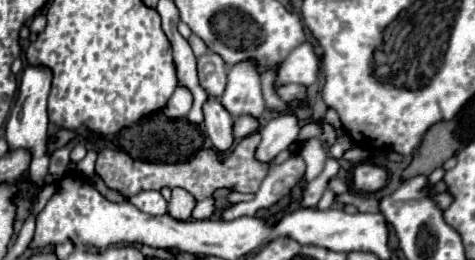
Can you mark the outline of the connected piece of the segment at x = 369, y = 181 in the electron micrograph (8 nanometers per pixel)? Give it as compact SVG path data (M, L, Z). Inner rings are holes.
M362 162L352 170L352 186L356 192L362 192L362 194L374 194L382 190L386 180L388 180L388 172L374 164Z

